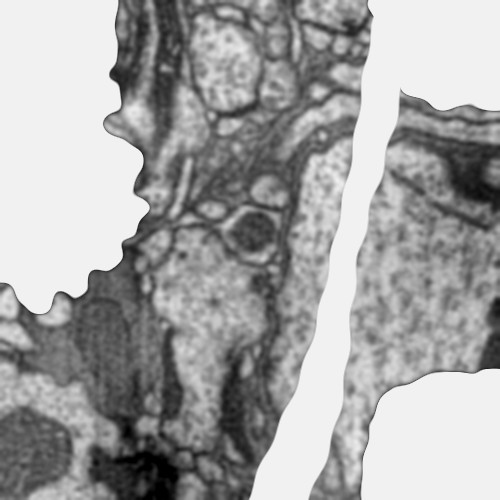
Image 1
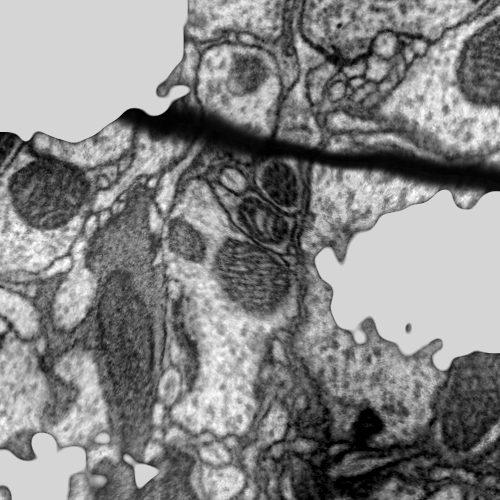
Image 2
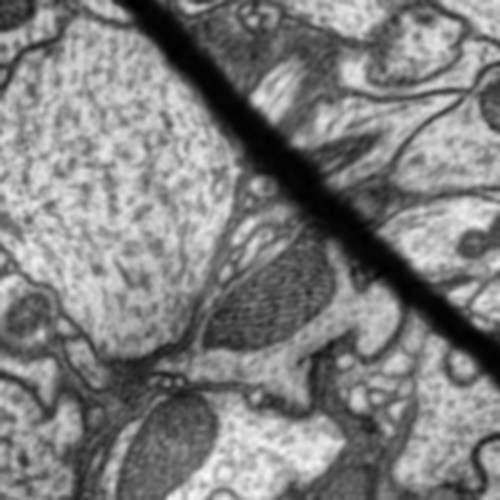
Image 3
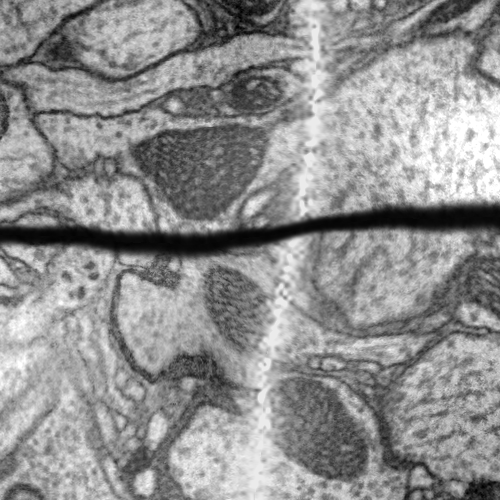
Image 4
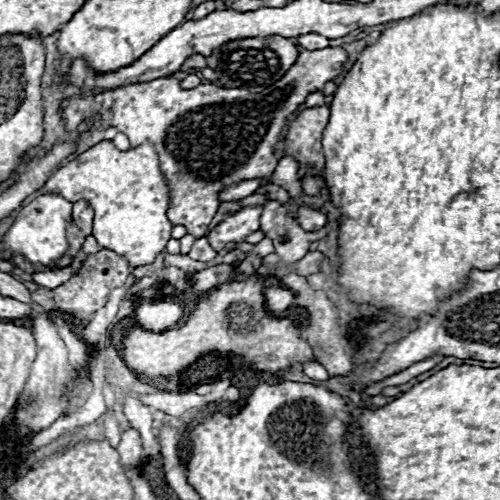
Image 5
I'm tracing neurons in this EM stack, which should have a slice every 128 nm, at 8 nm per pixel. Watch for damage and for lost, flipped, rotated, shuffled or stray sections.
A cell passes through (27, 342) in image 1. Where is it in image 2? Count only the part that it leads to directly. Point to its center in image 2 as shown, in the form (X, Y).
(21, 313)

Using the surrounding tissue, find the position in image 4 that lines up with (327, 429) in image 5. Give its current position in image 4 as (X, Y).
(324, 410)

